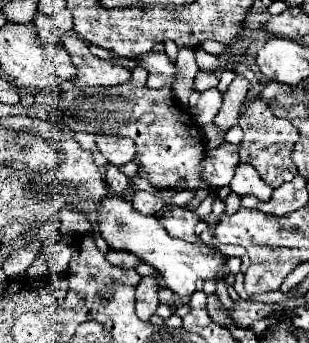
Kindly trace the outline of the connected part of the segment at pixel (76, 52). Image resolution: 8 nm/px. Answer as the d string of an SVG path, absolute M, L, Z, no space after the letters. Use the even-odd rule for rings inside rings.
M69 35L63 39L63 45L77 69L77 75L73 77L73 83L77 87L113 87L125 83L131 77L129 69L93 57L87 43L81 39Z

